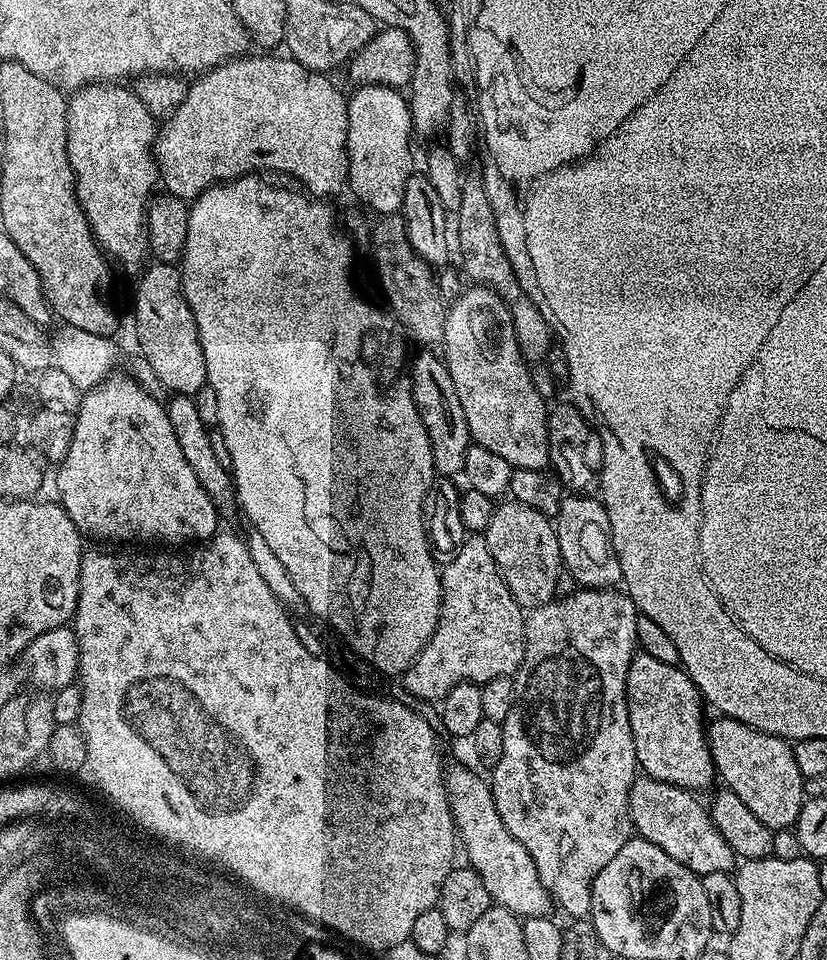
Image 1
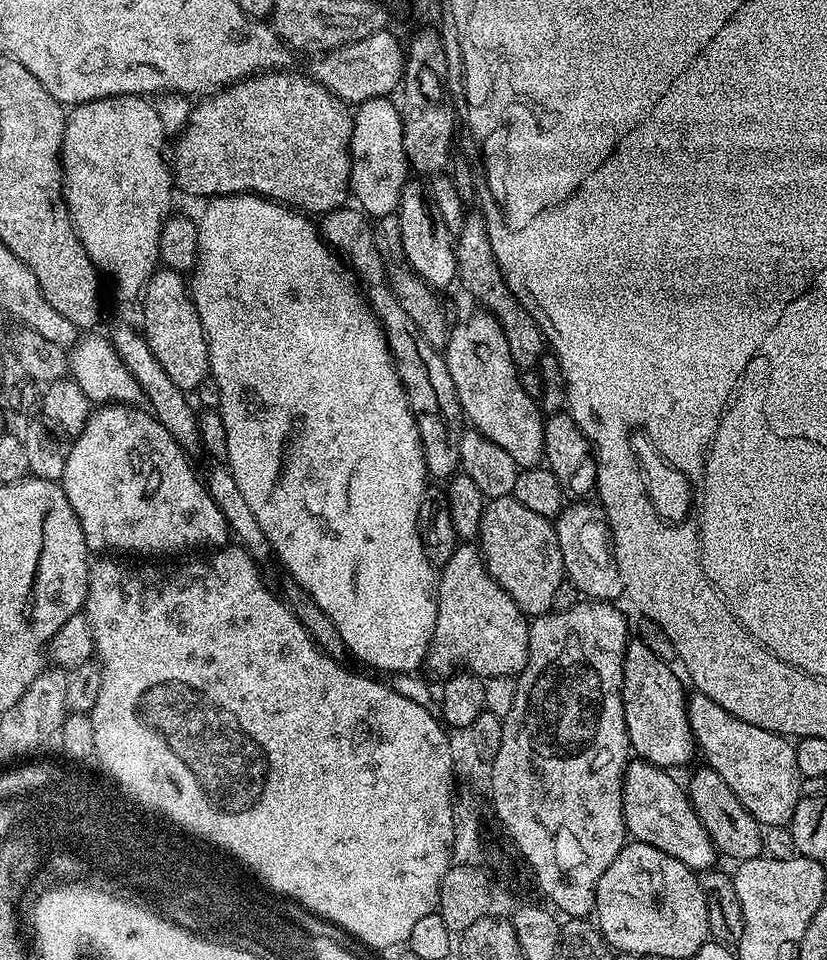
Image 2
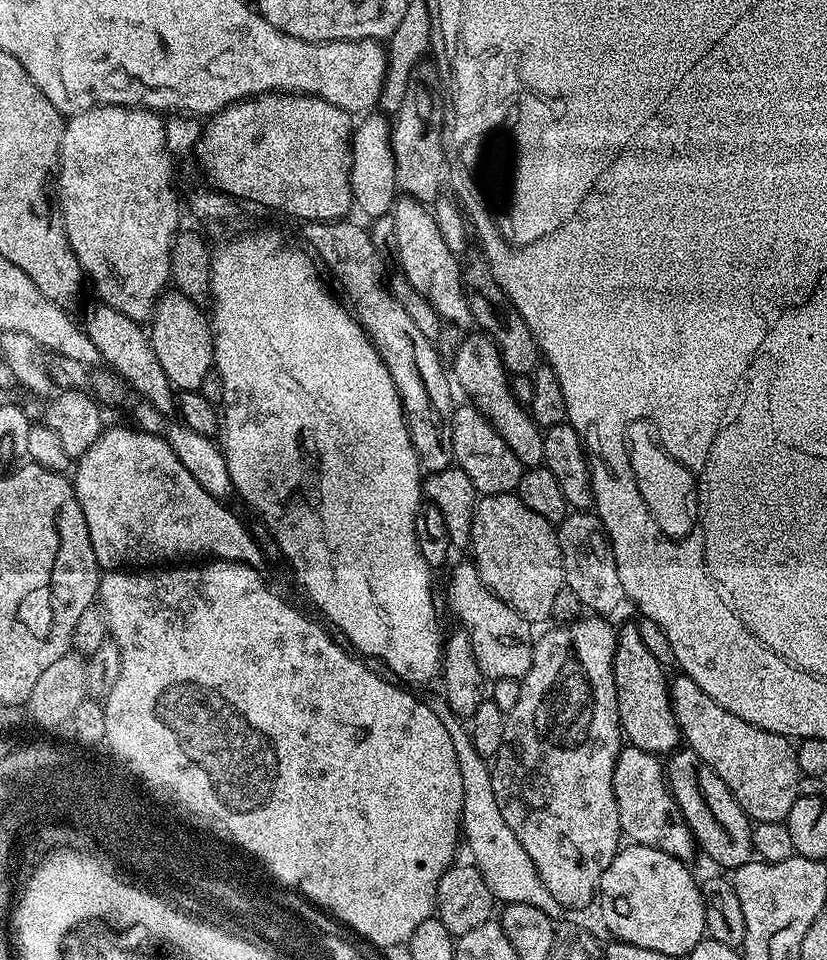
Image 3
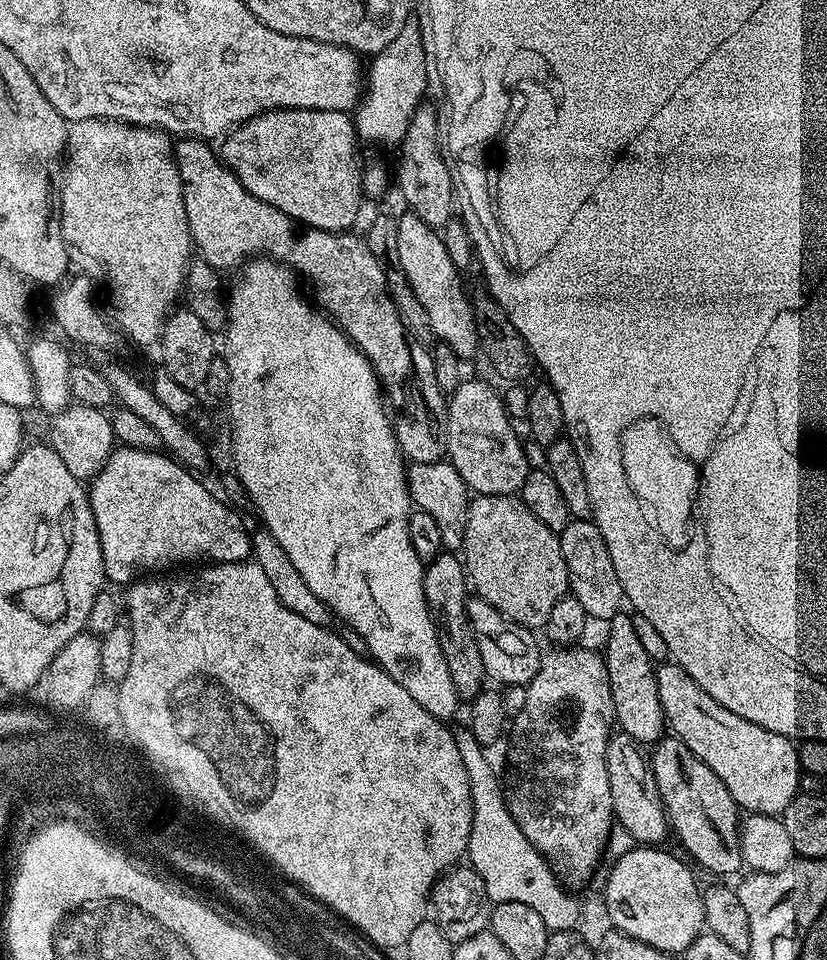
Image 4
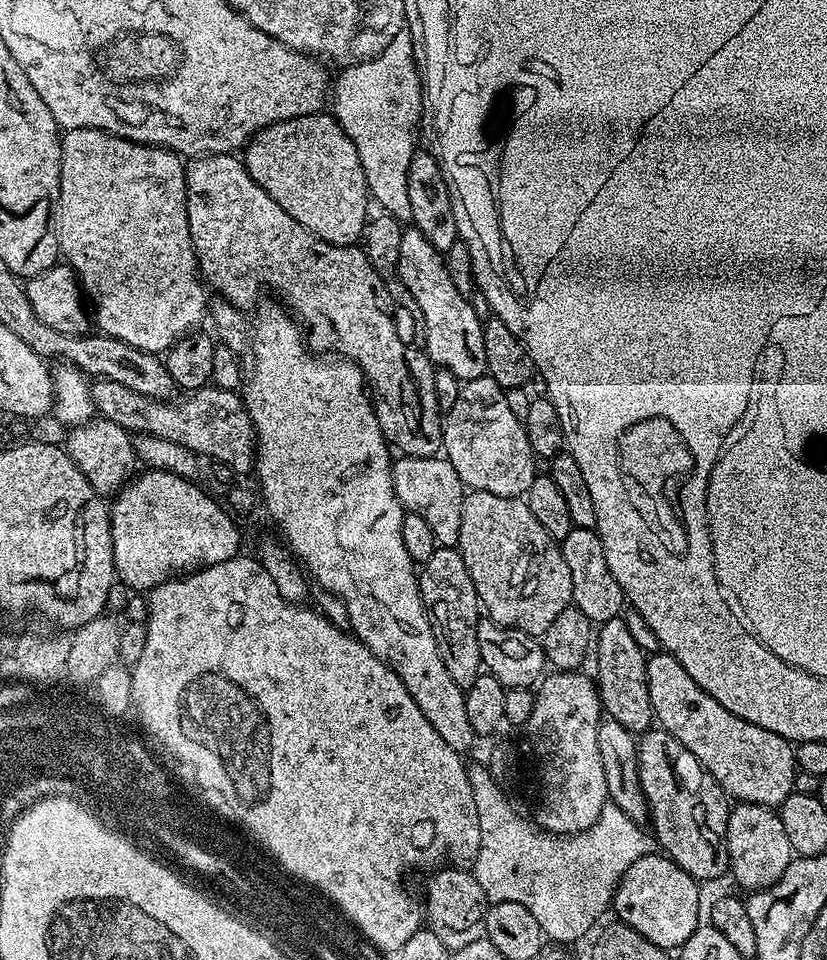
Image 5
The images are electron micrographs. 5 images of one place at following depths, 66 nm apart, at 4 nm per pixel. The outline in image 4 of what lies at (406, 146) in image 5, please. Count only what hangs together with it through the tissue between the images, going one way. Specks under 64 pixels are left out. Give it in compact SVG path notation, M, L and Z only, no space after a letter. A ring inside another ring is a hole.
M419 27L410 28L400 28L394 42L375 53L371 57L372 65L369 68L367 65L366 68L366 87L360 103L354 109L354 123L357 137L364 139L365 136L372 144L399 145L407 134L408 127L412 125L417 108L429 91L423 34ZM371 108L376 117L368 124L368 111Z

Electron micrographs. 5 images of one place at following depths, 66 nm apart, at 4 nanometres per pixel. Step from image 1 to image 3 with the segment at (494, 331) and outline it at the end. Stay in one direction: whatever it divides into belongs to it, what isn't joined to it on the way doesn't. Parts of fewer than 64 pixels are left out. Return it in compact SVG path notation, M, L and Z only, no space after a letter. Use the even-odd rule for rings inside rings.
M483 334L475 335L468 336L461 342L460 349L452 360L452 368L450 364L451 375L459 391L461 388L468 395L465 397L491 422L494 430L502 434L506 446L514 450L514 458L518 458L521 466L525 470L539 468L544 463L544 432L532 421L531 411L514 398L510 373L504 369L496 343Z

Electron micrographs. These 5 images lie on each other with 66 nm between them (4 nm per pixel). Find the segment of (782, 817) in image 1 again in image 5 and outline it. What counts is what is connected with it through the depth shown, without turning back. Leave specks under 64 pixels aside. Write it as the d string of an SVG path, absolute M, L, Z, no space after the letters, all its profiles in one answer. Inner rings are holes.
M659 651L648 656L646 666L646 682L650 690L650 706L655 723L669 732L702 766L716 779L718 786L722 786L725 796L741 804L760 804L764 808L779 809L782 802L793 792L796 773L796 749L793 741L782 738L770 730L762 730L762 726L754 726L754 722L746 722L746 718L738 718L738 714L730 714L722 702L710 698L686 669L678 658L674 658L666 651Z

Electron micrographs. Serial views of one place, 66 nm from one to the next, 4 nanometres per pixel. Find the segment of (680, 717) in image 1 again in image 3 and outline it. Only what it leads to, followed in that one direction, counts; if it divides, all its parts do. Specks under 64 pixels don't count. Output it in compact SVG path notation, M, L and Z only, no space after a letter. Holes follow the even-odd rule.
M629 622L629 624L619 625L616 633L616 649L614 650L612 669L614 670L614 686L618 698L620 730L626 737L627 743L631 747L657 754L671 754L677 751L682 737L680 728L676 725L672 703L668 697L670 680L667 675L664 677L665 665L660 664L658 658L654 658L654 654L650 654L650 650L646 650L646 646L642 646L642 634L638 634L635 623Z

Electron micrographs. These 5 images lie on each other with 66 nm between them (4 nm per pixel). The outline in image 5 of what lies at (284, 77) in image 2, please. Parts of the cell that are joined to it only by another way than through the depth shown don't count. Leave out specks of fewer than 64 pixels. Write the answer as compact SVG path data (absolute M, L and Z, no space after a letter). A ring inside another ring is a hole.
M331 114L299 116L266 126L242 152L244 168L310 234L331 244L355 245L368 225L370 193L358 150Z

